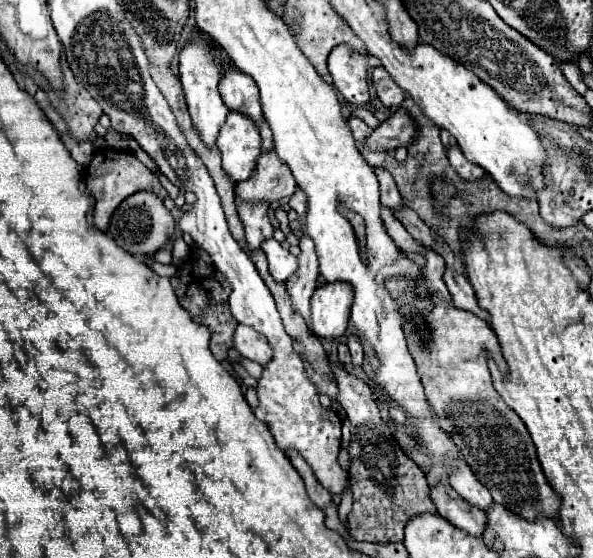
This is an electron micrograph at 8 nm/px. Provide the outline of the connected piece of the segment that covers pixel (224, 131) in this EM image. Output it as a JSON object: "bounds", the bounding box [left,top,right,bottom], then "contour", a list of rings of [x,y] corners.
{"bounds":[217,112,261,182],"contour":[[[229,112],[217,138],[223,156],[223,168],[233,182],[243,182],[251,176],[261,154],[261,136],[257,124],[241,114]]]}

